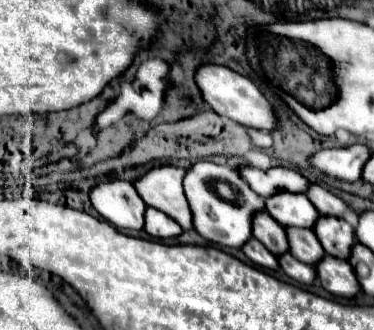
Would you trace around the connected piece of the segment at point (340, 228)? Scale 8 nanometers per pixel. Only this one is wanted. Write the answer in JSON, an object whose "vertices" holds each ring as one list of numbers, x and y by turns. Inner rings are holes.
{"vertices":[[322,217,320,223,316,223,314,233,328,255,332,255,336,259,350,257,350,249,356,243,356,233,344,219]]}

